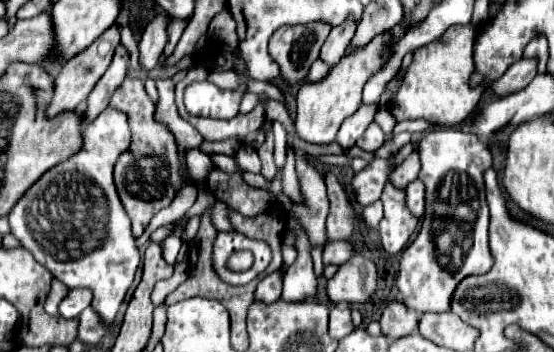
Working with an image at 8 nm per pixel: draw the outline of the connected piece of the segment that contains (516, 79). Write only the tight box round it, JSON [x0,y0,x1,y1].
[491,59,537,97]

